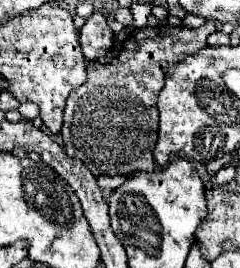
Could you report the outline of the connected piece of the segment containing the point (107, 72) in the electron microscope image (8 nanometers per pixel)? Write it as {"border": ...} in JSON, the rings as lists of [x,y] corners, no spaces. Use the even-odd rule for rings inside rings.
{"border":[[[206,21],[198,29],[188,27],[172,27],[172,25],[156,25],[132,31],[128,39],[122,43],[122,51],[110,63],[98,65],[88,63],[88,79],[80,87],[76,87],[64,107],[64,125],[60,129],[60,137],[64,141],[64,149],[70,157],[80,159],[94,175],[126,175],[134,171],[154,171],[156,163],[152,151],[158,139],[158,93],[164,87],[166,69],[186,59],[190,53],[206,47],[206,37],[216,31],[216,25]]]}

